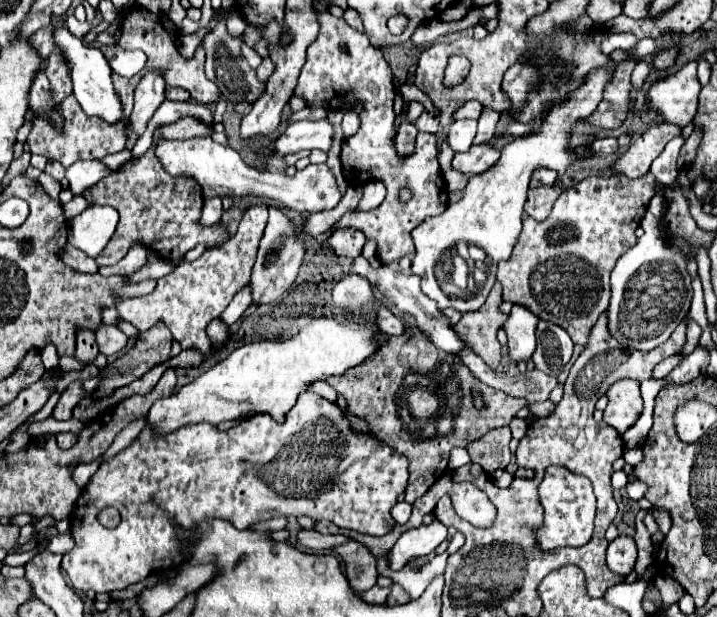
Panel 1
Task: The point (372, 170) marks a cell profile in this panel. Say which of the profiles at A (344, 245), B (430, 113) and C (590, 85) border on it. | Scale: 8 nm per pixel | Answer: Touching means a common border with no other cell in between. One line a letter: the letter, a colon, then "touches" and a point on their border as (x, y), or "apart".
A: touches (353, 227)
B: touches (427, 132)
C: touches (421, 223)

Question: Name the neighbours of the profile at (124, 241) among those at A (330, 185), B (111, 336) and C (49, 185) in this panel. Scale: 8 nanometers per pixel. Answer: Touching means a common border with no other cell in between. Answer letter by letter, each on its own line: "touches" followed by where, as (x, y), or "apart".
A: touches (177, 176)
B: apart
C: apart

